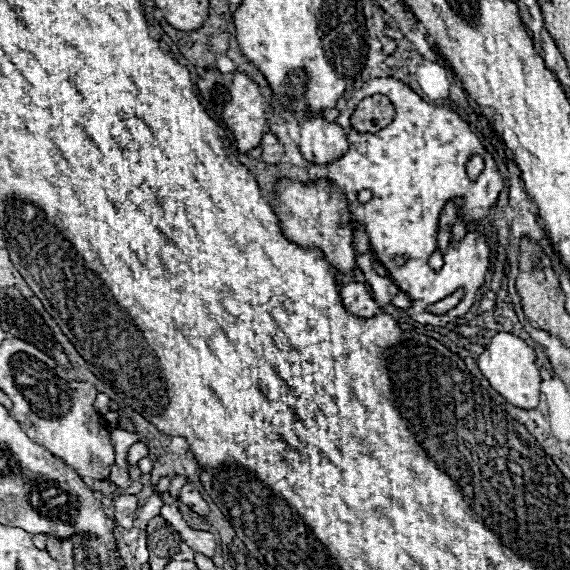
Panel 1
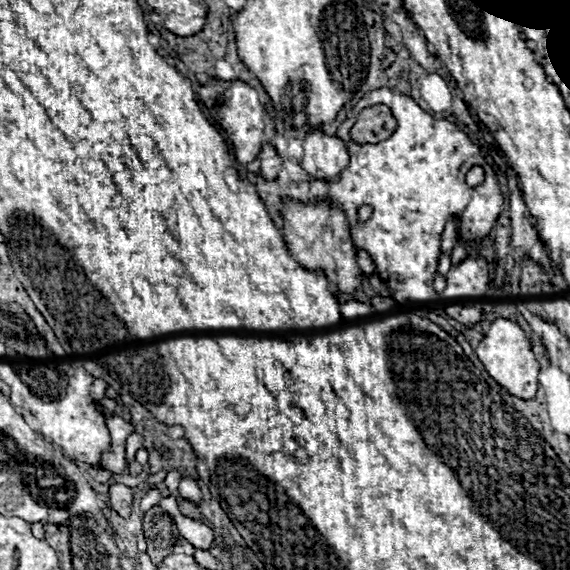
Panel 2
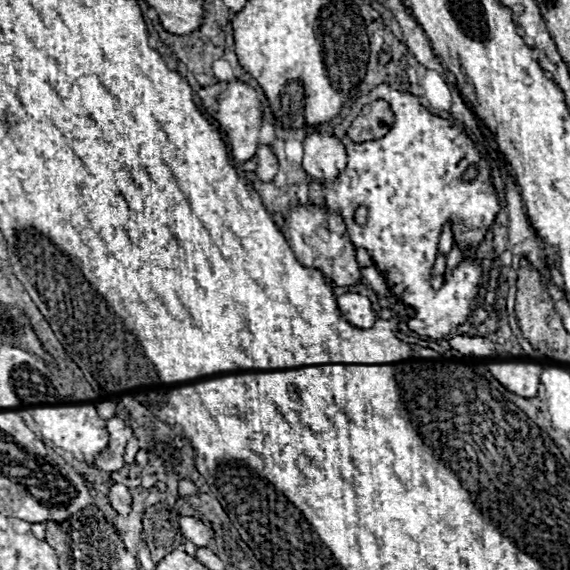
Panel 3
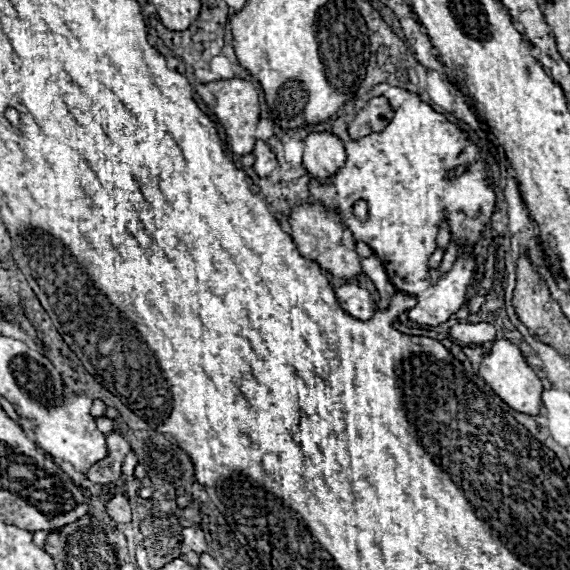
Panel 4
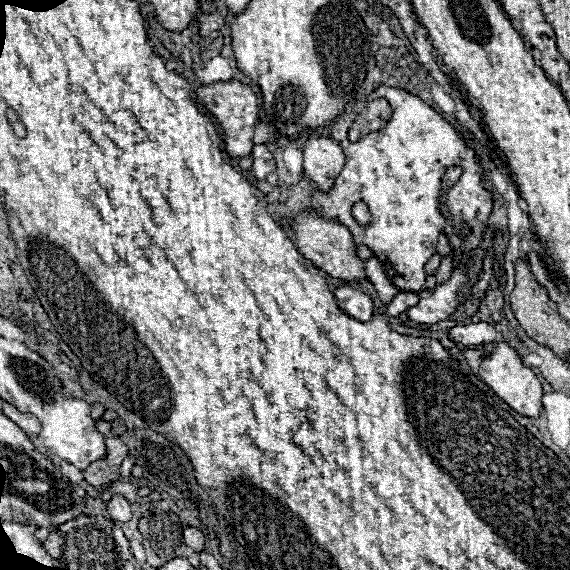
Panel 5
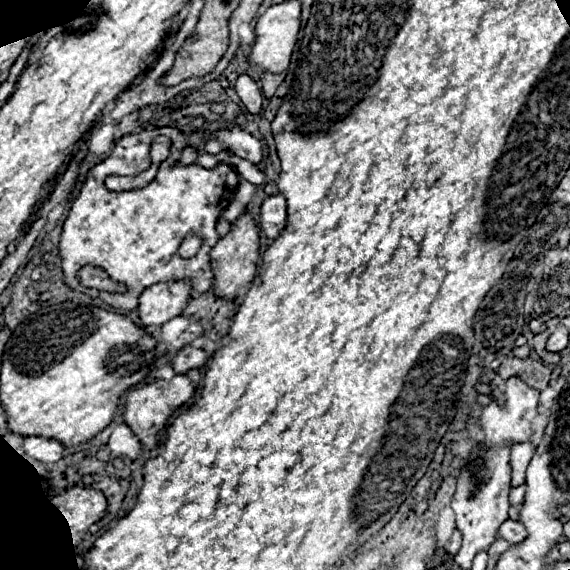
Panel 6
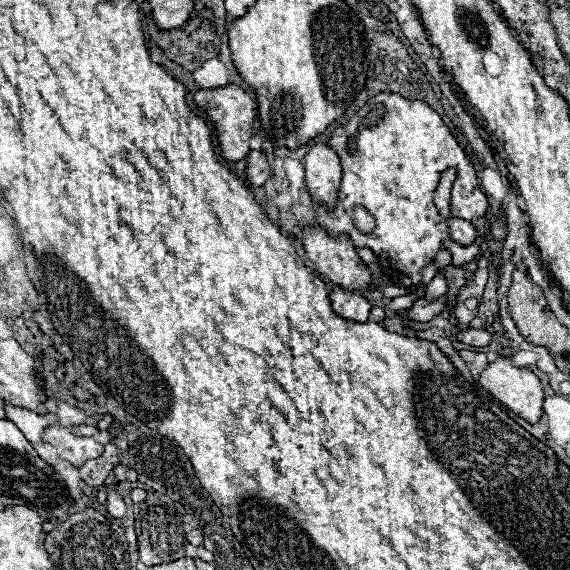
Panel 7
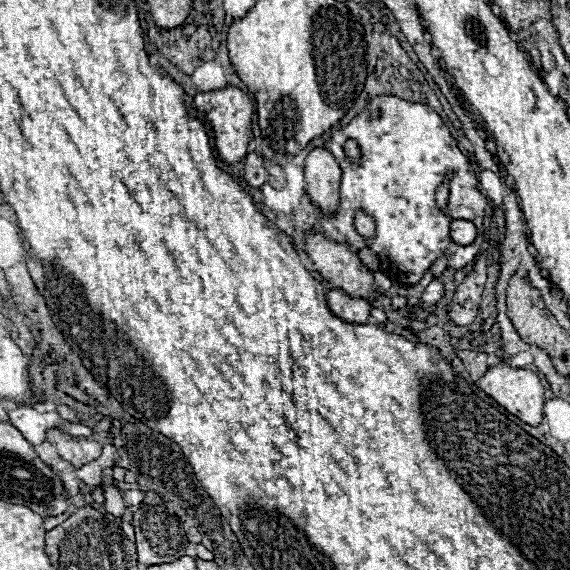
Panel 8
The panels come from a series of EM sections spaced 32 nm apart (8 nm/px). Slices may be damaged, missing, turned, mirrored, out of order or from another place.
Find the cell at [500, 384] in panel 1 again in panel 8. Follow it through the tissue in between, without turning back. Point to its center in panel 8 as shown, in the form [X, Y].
[519, 392]

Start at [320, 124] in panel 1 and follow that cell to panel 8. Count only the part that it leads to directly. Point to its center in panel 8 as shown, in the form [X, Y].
[323, 173]

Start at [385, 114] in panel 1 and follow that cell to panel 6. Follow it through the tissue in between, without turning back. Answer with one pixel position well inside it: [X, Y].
[88, 275]

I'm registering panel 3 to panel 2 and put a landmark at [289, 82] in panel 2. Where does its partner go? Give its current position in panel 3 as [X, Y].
[288, 79]

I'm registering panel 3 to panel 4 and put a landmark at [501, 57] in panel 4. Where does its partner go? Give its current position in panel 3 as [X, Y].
[501, 61]

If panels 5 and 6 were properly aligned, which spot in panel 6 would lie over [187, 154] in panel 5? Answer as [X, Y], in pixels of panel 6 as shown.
[209, 430]

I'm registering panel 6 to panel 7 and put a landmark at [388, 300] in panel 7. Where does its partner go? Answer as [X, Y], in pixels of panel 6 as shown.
[254, 186]

